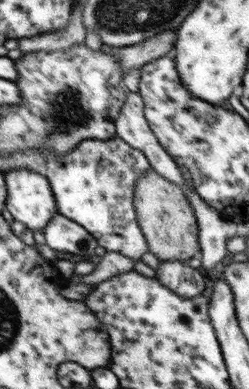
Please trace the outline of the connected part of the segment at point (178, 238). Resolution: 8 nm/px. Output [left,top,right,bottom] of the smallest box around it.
[133,169,200,262]

